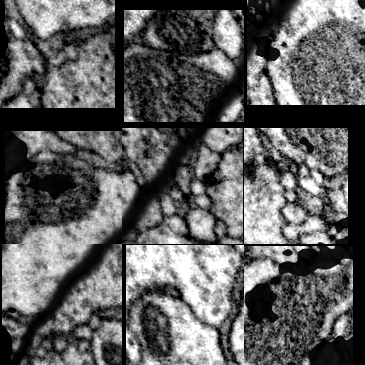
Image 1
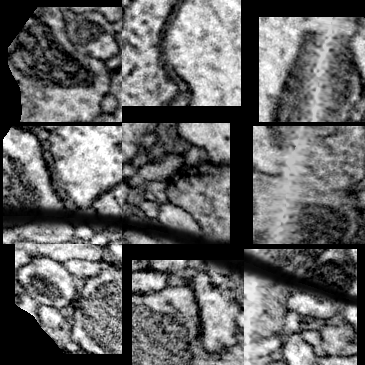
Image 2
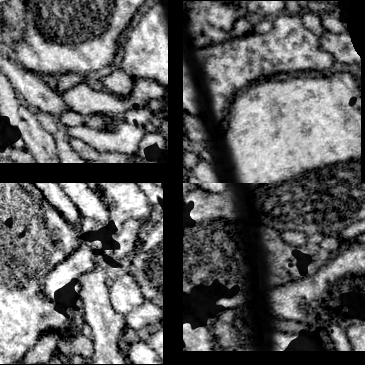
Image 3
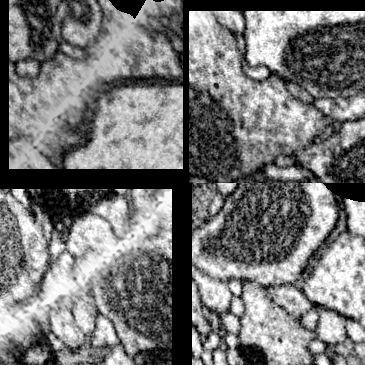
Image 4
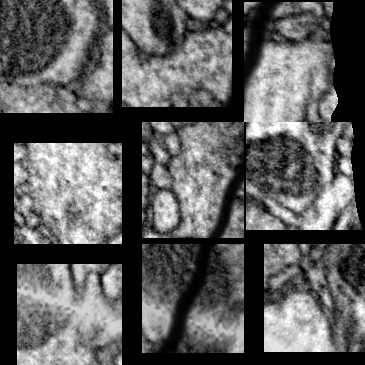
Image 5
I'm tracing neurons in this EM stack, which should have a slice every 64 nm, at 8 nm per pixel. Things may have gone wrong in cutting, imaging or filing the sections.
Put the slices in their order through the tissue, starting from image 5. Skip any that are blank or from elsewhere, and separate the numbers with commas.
5, 1, 4, 2, 3

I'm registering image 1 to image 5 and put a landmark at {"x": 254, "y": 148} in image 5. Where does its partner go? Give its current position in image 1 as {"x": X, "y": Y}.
{"x": 79, "y": 210}

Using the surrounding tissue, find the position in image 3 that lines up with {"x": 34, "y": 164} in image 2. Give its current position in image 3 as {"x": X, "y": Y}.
{"x": 131, "y": 8}

